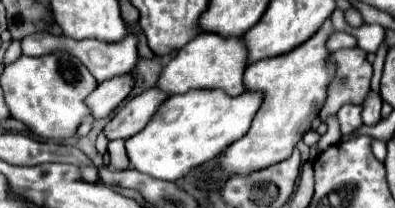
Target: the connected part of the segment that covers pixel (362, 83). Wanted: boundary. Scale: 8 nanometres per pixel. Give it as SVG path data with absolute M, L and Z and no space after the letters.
M360 47L330 53L328 61L336 67L336 73L328 85L326 103L320 109L322 123L326 123L328 117L336 115L338 109L346 103L362 105L370 93L372 79L372 63L368 63L366 51Z

